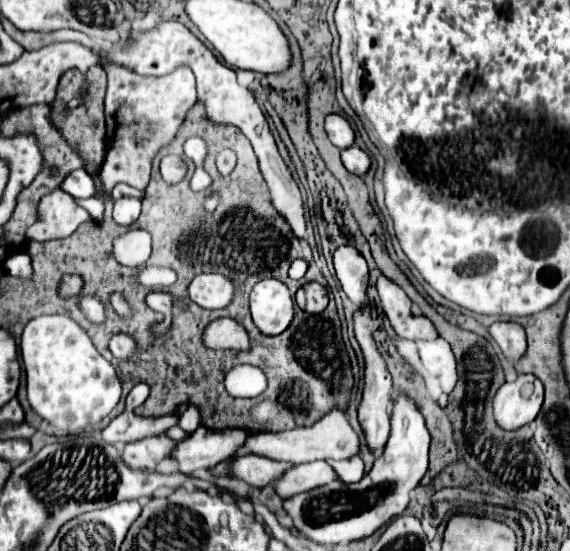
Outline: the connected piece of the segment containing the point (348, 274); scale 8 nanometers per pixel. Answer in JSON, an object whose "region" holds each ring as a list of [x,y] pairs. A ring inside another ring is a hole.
{"region":[[[342,245],[334,253],[334,269],[336,277],[342,285],[342,291],[354,303],[356,309],[368,307],[368,265],[364,257],[350,245]]]}

